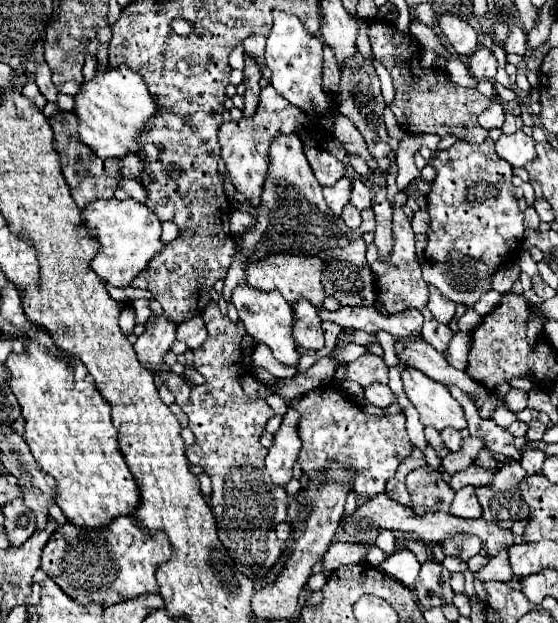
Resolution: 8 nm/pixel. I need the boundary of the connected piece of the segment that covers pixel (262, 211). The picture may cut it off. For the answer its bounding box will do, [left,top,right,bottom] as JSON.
[223,134,351,300]

